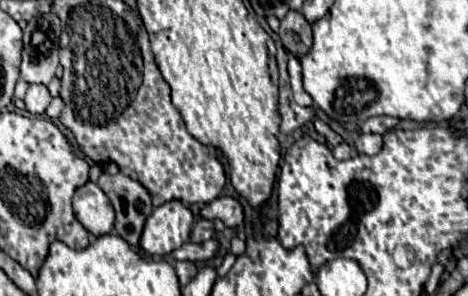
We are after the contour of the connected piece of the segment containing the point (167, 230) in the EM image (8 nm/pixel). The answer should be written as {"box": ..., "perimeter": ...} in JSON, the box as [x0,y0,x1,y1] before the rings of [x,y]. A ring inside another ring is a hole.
{"box":[141,199,193,255],"perimeter":[[[177,199],[155,207],[141,235],[141,249],[147,255],[169,255],[189,241],[193,219],[193,211]]]}

